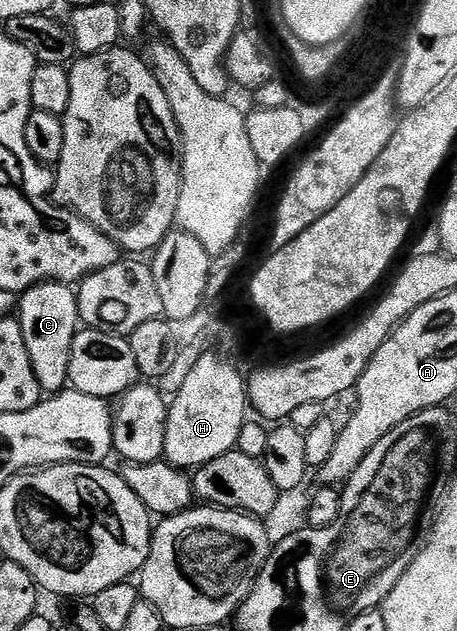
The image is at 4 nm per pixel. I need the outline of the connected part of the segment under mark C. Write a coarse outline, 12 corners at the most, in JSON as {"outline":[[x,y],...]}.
{"outline":[[22,291],[16,317],[42,391],[67,389],[77,293]]}

